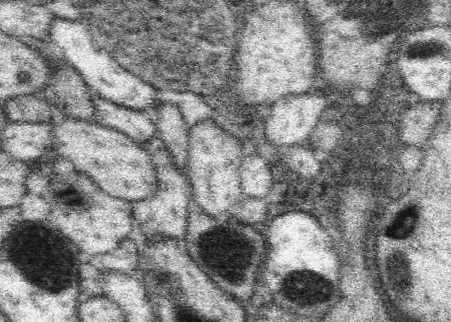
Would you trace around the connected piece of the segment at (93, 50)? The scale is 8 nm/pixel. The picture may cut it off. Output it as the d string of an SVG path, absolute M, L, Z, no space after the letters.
M56 18L50 23L47 31L46 41L54 43L62 51L63 60L72 66L82 78L86 91L90 94L98 94L108 101L112 101L126 108L147 111L149 114L156 107L156 90L146 83L141 77L122 69L109 53L100 49L100 46L93 43L87 26L82 25L82 20L70 20Z

